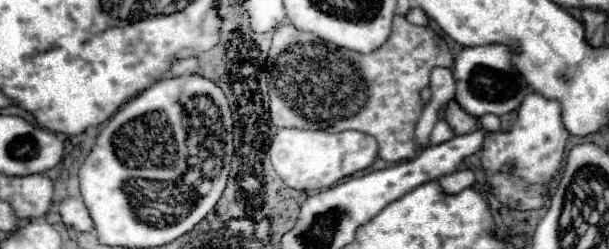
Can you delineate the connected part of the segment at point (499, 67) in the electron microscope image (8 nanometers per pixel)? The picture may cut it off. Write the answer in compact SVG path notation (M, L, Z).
M483 45L483 47L465 47L457 53L453 65L453 77L457 83L455 101L473 117L487 113L505 115L521 105L529 87L521 73L511 63L511 51L505 45Z

